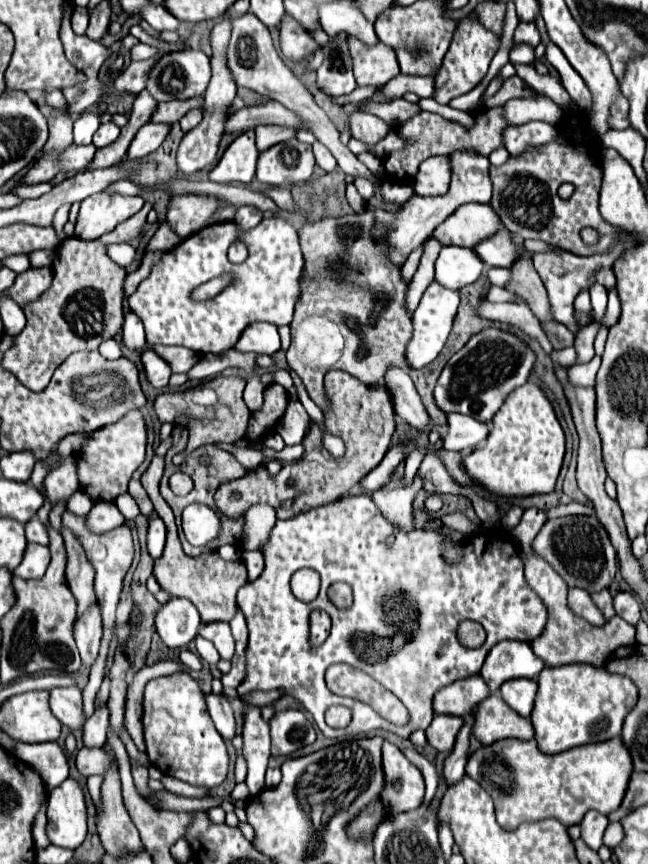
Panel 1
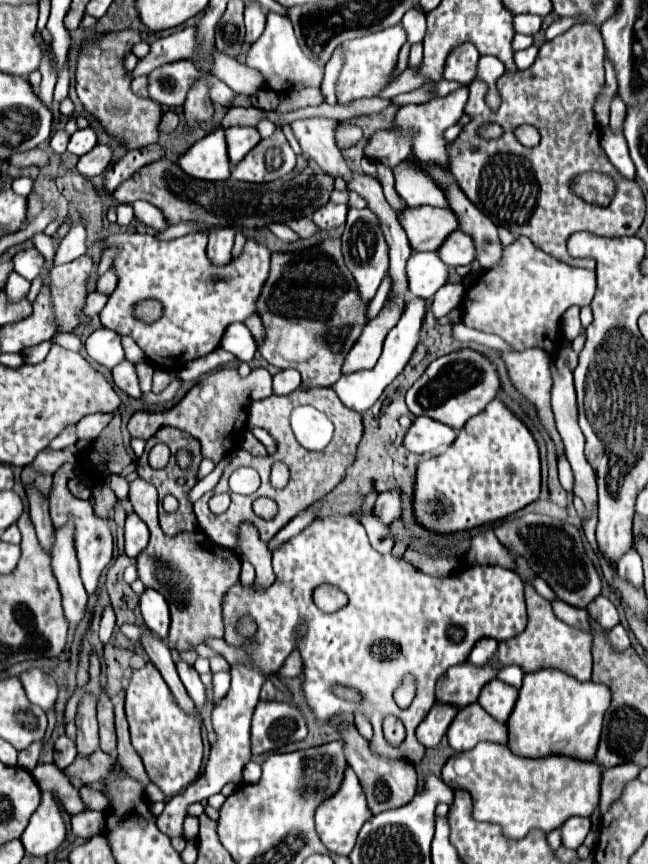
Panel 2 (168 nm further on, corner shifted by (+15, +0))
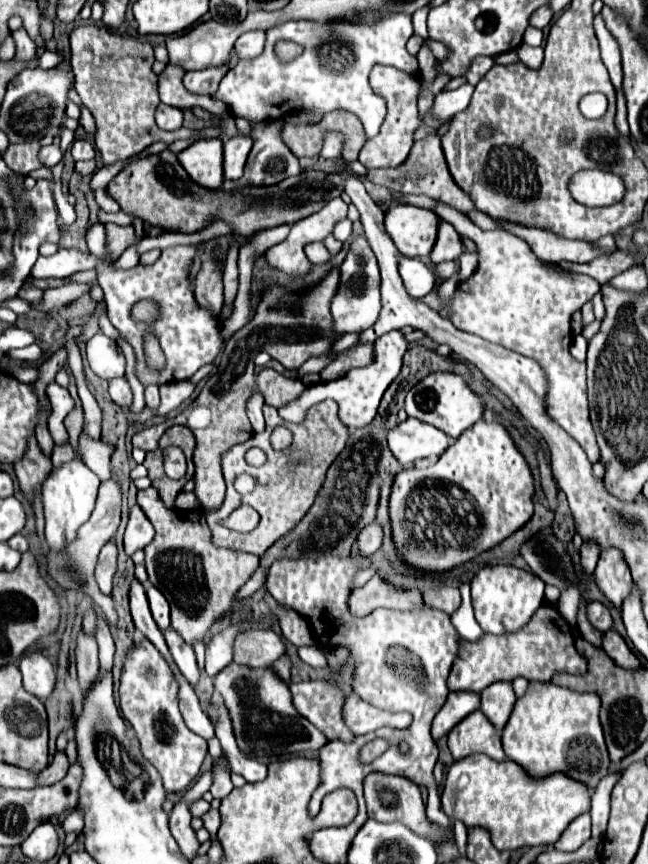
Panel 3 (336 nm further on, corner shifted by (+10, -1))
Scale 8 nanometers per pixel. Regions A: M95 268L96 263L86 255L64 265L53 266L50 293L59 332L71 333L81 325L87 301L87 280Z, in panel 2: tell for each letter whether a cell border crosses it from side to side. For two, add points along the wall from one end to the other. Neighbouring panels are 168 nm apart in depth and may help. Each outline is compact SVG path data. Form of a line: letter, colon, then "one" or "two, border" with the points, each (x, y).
A: one

